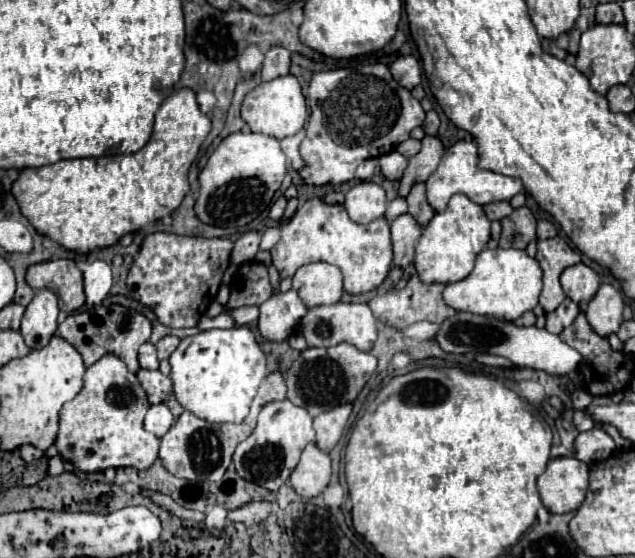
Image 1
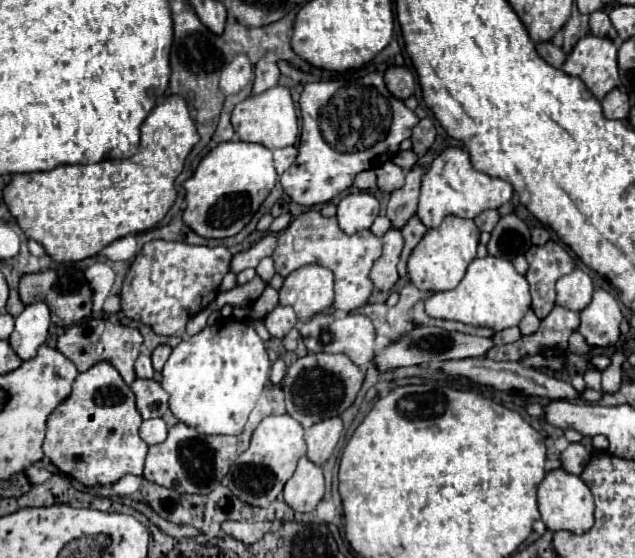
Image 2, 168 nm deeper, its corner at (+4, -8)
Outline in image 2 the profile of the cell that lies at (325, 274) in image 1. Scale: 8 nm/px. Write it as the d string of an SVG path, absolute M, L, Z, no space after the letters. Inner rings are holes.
M319 264L297 268L285 278L279 290L279 304L291 306L299 320L327 310L333 304L333 272Z

